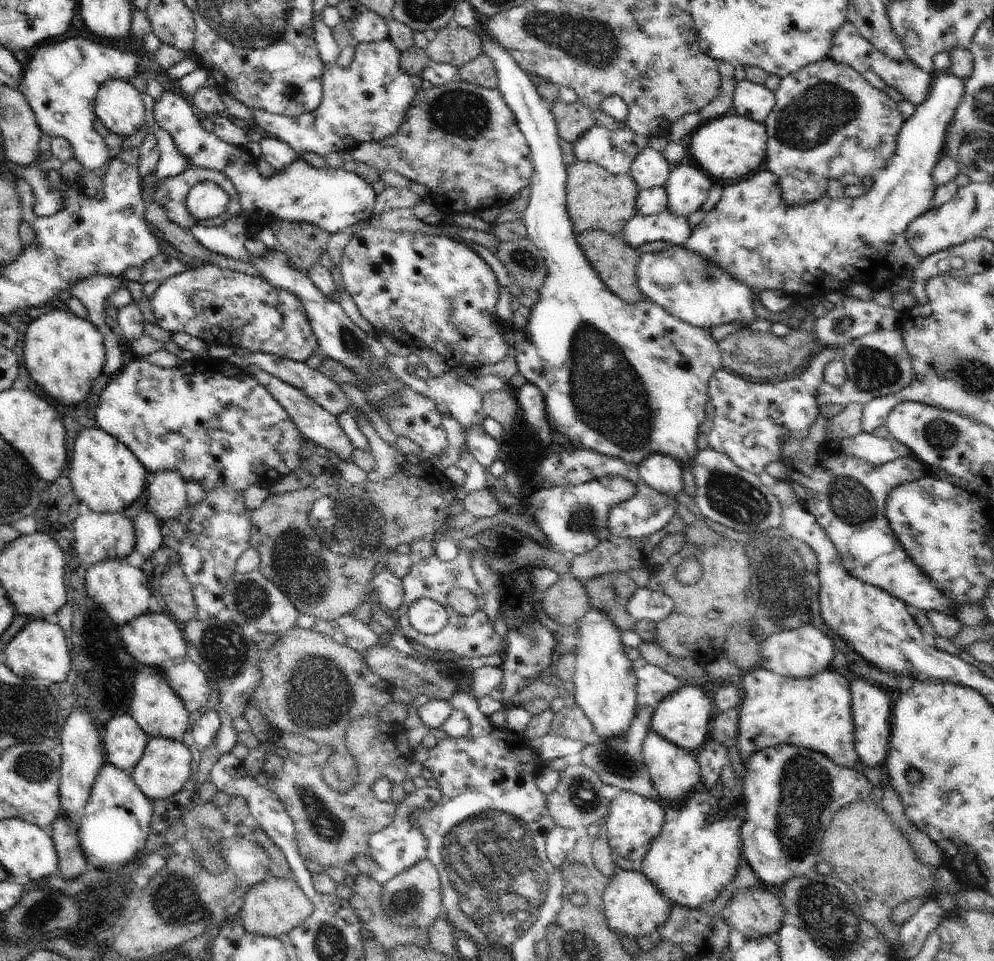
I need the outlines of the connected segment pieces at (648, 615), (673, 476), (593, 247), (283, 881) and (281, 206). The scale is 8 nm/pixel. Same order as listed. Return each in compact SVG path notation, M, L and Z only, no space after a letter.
M649 587L634 592L627 605L627 612L636 620L662 621L674 609L674 602L665 593L652 591Z
M650 454L637 466L639 478L652 489L672 497L684 492L681 462L669 455Z
M591 231L577 236L578 245L582 248L589 264L594 268L604 285L616 294L623 302L638 303L648 298L640 291L637 282L637 267L641 256L627 243L619 242L614 235L603 231Z
M293 877L265 880L257 883L236 907L240 911L243 928L251 934L264 937L279 937L289 934L305 922L315 910L314 904L300 889Z
M177 89L165 91L160 101L151 102L150 110L155 122L172 136L176 148L188 160L189 166L221 171L232 182L238 194L243 212L236 219L220 227L197 226L191 229L194 238L212 253L248 263L251 257L246 251L245 241L248 237L257 237L261 229L278 218L296 223L313 223L332 235L368 220L373 214L377 198L373 186L355 173L346 172L344 168L335 170L329 165L314 168L298 158L280 173L264 179L257 170L256 159L246 146L227 144L214 132L204 130L200 126L201 116L189 103L189 98Z

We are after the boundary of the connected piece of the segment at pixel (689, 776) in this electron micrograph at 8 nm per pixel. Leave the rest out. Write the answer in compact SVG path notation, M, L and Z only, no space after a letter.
M650 724L647 726L642 751L642 757L644 763L648 766L654 789L660 797L679 808L679 803L687 799L687 796L692 793L692 790L701 780L699 763L696 756L694 756L695 754L657 735L655 731L650 729Z

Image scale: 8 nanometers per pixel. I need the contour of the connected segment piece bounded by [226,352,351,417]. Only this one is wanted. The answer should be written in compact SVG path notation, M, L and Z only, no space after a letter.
M249 353L243 356L233 354L227 358L230 364L237 366L239 369L245 370L250 365L257 365L265 372L272 374L275 378L298 388L301 392L306 394L308 399L314 400L323 410L326 410L329 414L338 417L348 410L351 402L349 402L346 394L341 390L340 384L334 383L330 378L321 374L317 369L310 369L306 362L294 361L285 357L272 355L271 353Z

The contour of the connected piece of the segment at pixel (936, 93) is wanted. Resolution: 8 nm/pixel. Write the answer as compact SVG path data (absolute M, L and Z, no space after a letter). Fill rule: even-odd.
M942 71L934 75L930 89L928 99L922 105L917 106L915 114L911 118L905 120L899 136L897 137L896 151L894 152L894 156L892 156L892 161L888 162L888 165L877 173L875 176L875 182L866 194L856 198L848 198L844 196L838 199L828 198L828 196L825 195L823 198L820 198L820 200L816 200L811 204L788 207L782 201L781 189L777 184L777 177L767 169L761 168L750 176L736 180L736 182L723 183L720 201L716 206L714 206L713 210L706 213L704 219L692 230L692 235L683 246L686 247L687 250L698 252L700 255L707 257L712 263L715 263L725 272L728 272L733 278L750 285L754 292L758 294L765 289L778 290L799 302L802 302L805 298L816 297L818 294L825 294L830 291L839 291L843 293L854 284L856 274L862 274L862 272L858 272L859 269L864 269L869 272L870 282L868 282L868 285L874 290L888 288L888 285L892 283L892 280L898 276L912 278L914 267L919 265L920 262L922 262L922 259L916 256L912 251L912 248L908 245L908 242L903 235L908 229L908 226L916 218L923 216L928 210L932 209L931 201L935 196L937 188L936 185L933 184L931 173L935 168L937 161L941 160L942 156L944 156L946 130L949 123L953 120L962 96L964 96L965 82L958 79L955 75ZM874 262L881 262L888 267L885 271L882 271L884 274L883 277L880 272L878 273L877 278L875 275L873 276L871 274L870 266L871 264L874 264Z

